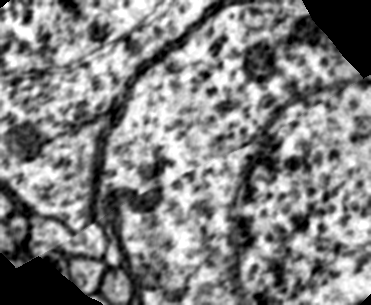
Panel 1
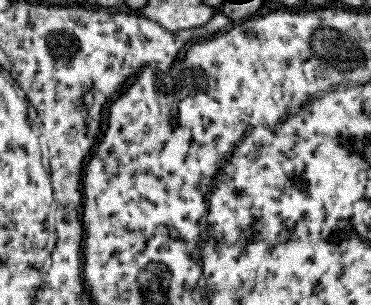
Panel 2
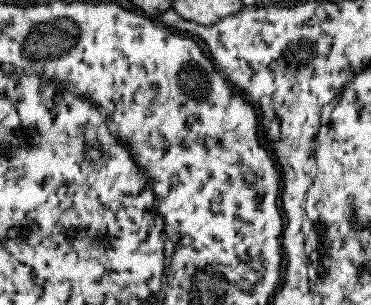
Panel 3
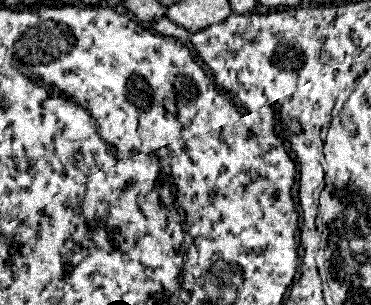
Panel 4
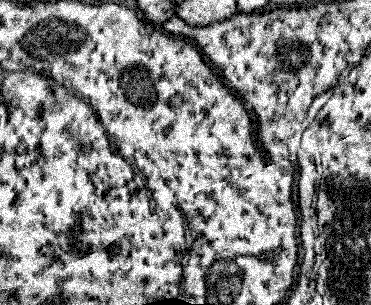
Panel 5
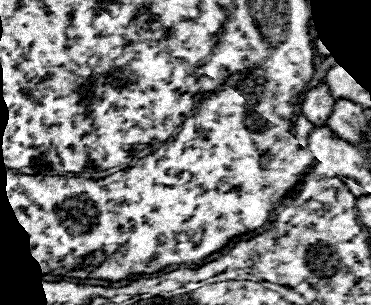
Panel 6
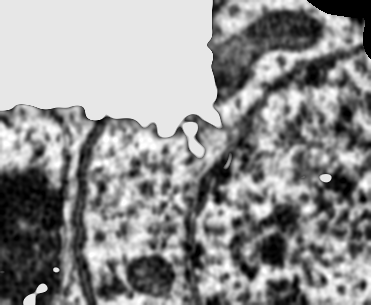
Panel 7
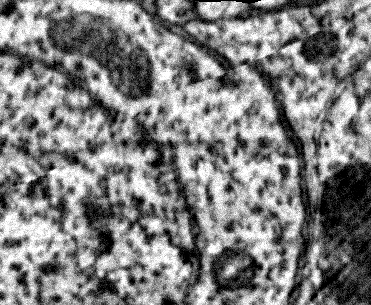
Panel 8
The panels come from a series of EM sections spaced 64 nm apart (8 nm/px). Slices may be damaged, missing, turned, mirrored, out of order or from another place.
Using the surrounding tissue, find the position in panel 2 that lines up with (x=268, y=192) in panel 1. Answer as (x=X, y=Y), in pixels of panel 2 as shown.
(x=256, y=172)

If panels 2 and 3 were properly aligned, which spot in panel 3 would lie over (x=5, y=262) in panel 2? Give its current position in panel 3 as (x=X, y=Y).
(x=355, y=267)

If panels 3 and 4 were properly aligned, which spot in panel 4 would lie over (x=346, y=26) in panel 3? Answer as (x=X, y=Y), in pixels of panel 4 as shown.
(x=332, y=32)

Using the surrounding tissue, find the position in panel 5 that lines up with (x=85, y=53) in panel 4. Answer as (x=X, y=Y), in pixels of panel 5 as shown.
(x=88, y=52)

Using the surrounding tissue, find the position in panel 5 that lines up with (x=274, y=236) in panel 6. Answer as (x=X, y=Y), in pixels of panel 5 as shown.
(x=263, y=98)

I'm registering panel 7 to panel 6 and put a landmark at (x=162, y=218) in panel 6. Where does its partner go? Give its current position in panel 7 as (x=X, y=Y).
(x=135, y=200)

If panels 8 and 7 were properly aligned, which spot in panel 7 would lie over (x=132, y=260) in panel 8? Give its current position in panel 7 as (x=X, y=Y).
(x=250, y=264)

